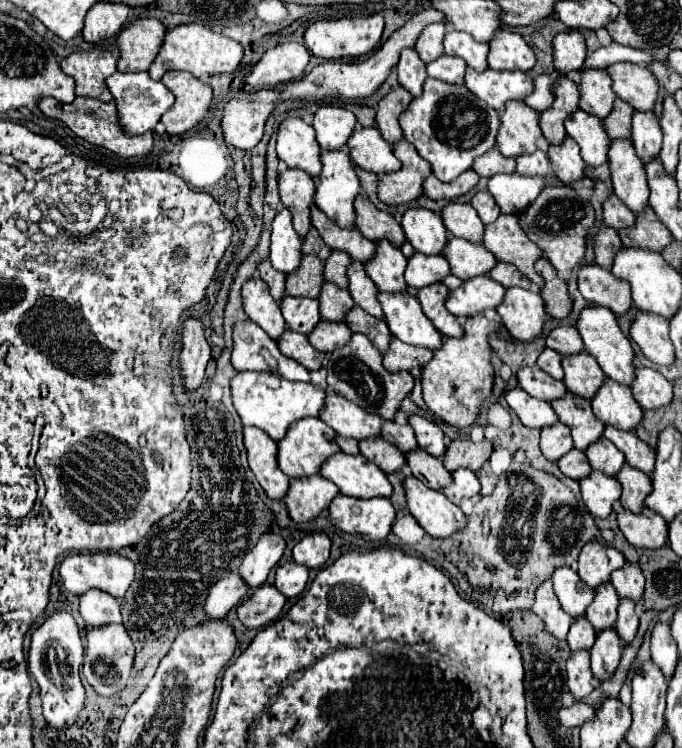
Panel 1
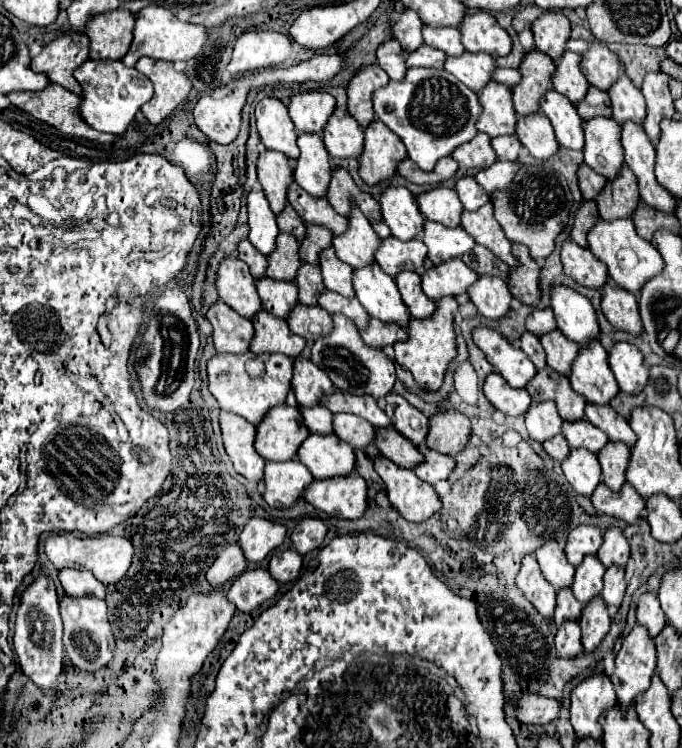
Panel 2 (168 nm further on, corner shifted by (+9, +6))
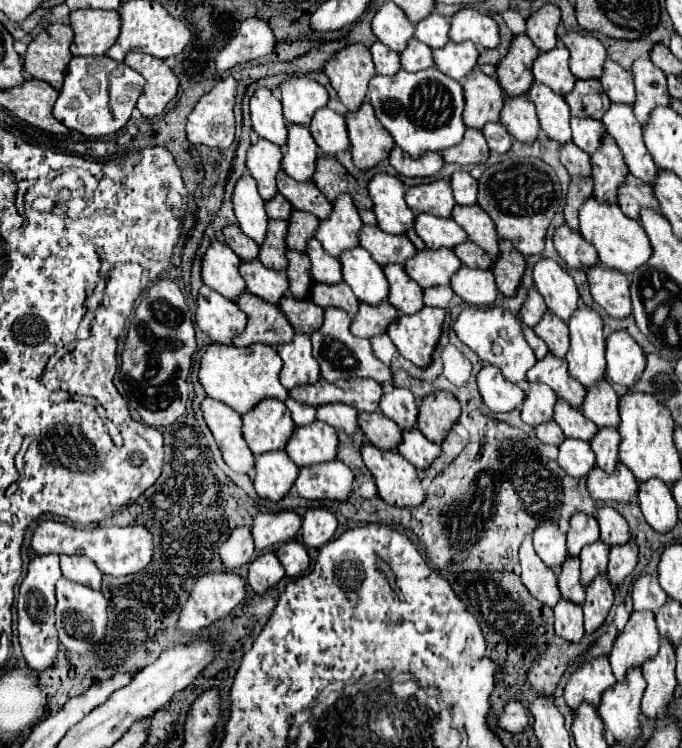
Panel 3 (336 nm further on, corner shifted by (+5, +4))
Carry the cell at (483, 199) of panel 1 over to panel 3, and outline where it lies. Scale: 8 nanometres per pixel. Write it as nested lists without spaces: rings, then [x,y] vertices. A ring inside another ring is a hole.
[[[456,171],[452,175],[452,191],[454,199],[458,205],[476,205],[478,203],[478,181],[466,173],[466,171]]]

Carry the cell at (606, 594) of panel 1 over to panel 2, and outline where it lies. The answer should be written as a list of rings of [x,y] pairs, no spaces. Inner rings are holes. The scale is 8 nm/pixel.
[[[584,557],[582,565],[576,567],[572,591],[580,603],[588,603],[594,595],[602,591],[602,577],[606,567],[598,561],[598,557]]]

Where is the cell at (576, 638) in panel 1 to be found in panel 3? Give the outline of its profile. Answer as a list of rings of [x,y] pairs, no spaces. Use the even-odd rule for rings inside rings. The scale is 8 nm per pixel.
[[[566,559],[566,563],[562,565],[562,571],[558,575],[558,587],[560,593],[566,601],[572,601],[576,605],[582,605],[582,601],[586,599],[584,587],[580,583],[580,563],[578,559]]]

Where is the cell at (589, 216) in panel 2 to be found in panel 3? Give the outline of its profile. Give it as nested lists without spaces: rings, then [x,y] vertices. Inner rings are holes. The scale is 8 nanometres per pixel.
[[[572,179],[570,181],[570,191],[568,191],[568,201],[564,209],[566,223],[572,231],[578,231],[578,209],[582,203],[592,195],[592,179]]]

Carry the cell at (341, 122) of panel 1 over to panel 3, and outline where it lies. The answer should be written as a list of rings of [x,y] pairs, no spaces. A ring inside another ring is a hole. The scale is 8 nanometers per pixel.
[[[304,75],[286,79],[280,85],[280,93],[282,93],[284,119],[296,125],[310,125],[314,113],[326,107],[330,101],[328,91]]]

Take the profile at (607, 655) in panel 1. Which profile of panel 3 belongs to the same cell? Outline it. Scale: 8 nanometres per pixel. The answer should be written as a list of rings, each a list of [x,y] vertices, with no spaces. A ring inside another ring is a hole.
[[[600,575],[586,587],[586,603],[584,609],[584,629],[588,635],[592,635],[608,617],[610,607],[614,605],[614,589],[610,587],[606,575]]]

